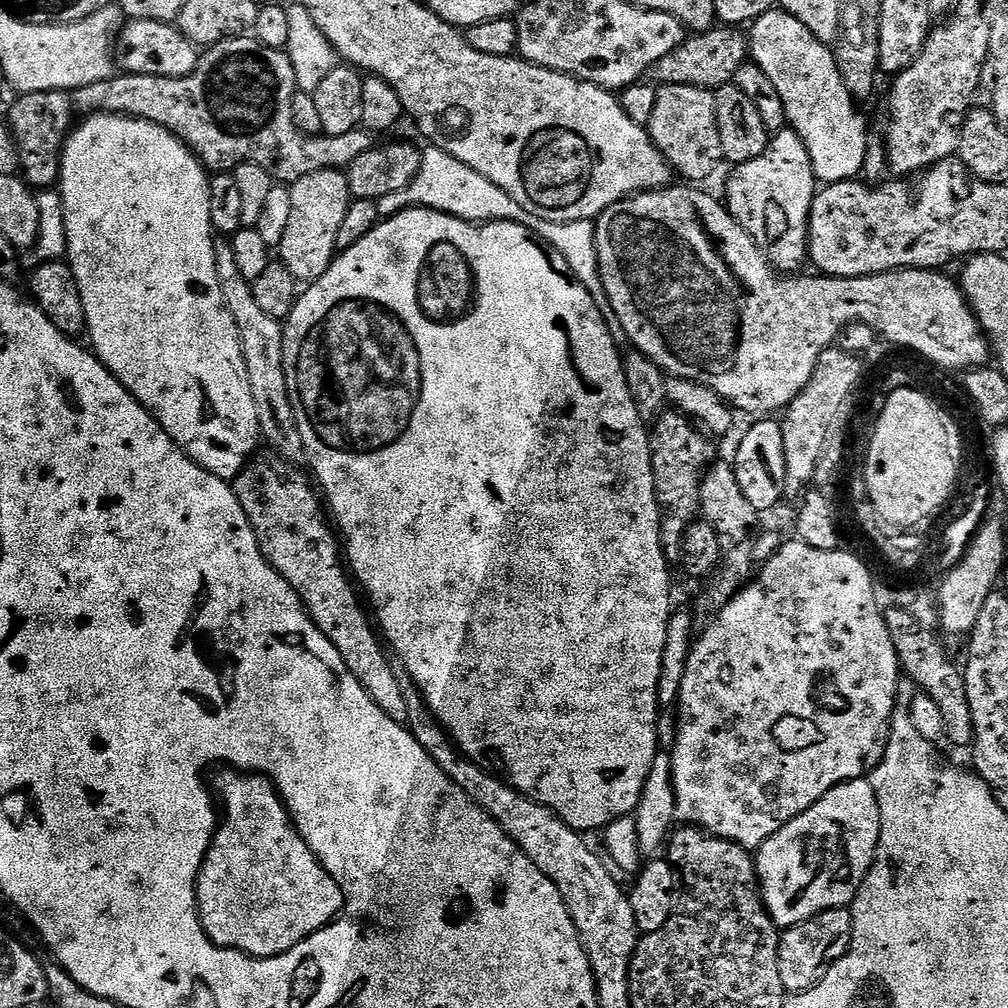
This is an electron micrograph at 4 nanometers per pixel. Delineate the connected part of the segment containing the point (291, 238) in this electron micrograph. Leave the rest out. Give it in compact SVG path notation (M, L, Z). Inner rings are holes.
M339 168L318 170L298 178L290 185L290 223L278 249L279 263L294 274L298 282L311 282L322 278L337 259L338 229L346 218L346 210L353 202L347 175Z

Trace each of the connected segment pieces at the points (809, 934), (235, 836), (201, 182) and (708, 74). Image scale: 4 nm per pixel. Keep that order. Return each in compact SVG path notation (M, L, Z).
M831 908L806 922L783 929L778 950L778 968L785 993L805 992L818 986L830 968L848 953L853 934L854 922L848 908Z
M224 770L216 780L215 791L224 795L222 821L212 840L212 849L204 859L196 883L196 905L204 933L219 948L234 948L250 956L281 956L297 948L306 938L328 927L344 910L344 895L306 846L302 834L292 821L288 807L276 785L266 776L239 770Z
M92 114L85 120L88 120L85 124L77 123L75 127L73 127L68 139L65 141L64 157L60 160L58 191L65 208L66 238L68 239L66 260L67 263L72 265L72 273L78 282L78 290L82 294L82 306L86 310L86 322L88 323L86 336L87 339L92 339L92 344L90 343L91 351L95 352L96 357L116 375L118 382L122 382L122 386L126 391L164 427L166 434L170 434L172 441L174 441L193 462L198 466L202 466L207 472L214 474L218 478L229 482L235 481L236 477L240 475L240 471L248 465L250 457L257 451L256 443L261 443L262 437L260 435L260 415L258 414L258 406L254 402L254 390L250 386L250 378L246 370L244 347L240 341L240 331L236 329L236 323L230 314L230 310L224 306L224 285L222 283L222 275L220 276L220 268L216 265L216 244L212 241L212 236L214 237L212 219L210 218L210 186L212 182L209 173L206 171L204 165L200 163L199 158L197 158L171 130L158 126L154 122L150 122L149 120L134 120L130 116L118 116L115 114Z
M713 26L707 32L692 34L685 39L662 62L658 62L654 69L654 76L661 85L685 84L715 90L723 84L731 84L736 79L736 72L750 56L750 44L745 33L732 26Z

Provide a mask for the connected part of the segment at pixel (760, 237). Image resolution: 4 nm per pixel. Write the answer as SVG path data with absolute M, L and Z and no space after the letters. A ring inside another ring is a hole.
M785 130L777 132L768 141L768 148L758 158L754 158L745 164L735 165L728 176L728 200L726 207L728 212L754 238L756 245L764 252L764 256L772 267L781 274L796 274L809 259L808 255L808 219L810 218L810 206L812 199L818 191L818 181L810 154L802 142L802 138L796 132Z

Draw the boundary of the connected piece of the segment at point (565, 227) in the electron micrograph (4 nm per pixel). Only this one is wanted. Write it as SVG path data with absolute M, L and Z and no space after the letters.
M435 146L423 149L424 157L422 166L414 182L406 186L406 190L398 190L398 194L386 194L381 200L376 201L381 217L396 216L406 208L433 208L436 212L445 212L447 216L456 216L460 220L469 222L515 222L534 230L544 243L554 246L566 258L572 279L577 280L585 290L594 298L594 306L602 314L602 322L606 322L606 330L610 330L610 338L618 346L628 344L628 335L622 322L618 322L618 314L614 314L614 306L610 306L610 298L606 298L606 290L602 286L600 267L598 266L598 250L596 249L596 225L590 220L578 222L546 222L542 218L534 218L530 210L518 206L506 190L494 186L490 178L482 178L478 170L470 170L458 158L446 154L446 150Z

